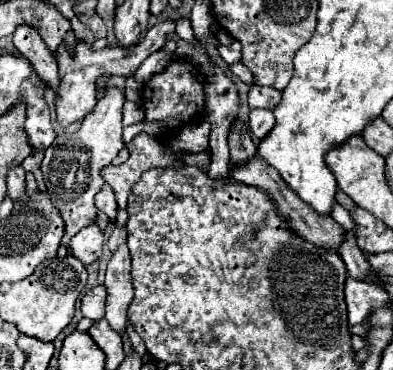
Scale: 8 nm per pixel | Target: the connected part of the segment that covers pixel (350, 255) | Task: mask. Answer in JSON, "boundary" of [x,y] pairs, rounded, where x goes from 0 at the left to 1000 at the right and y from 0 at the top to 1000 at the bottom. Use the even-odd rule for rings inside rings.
{"boundary":[[[883,627],[883,649],[863,670],[863,692],[873,697],[893,751],[949,768],[949,757],[939,757],[939,714],[929,714],[929,686],[919,686],[919,676],[908,670],[908,649],[898,627]]]}

